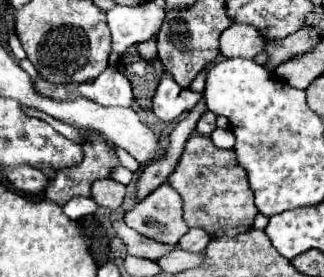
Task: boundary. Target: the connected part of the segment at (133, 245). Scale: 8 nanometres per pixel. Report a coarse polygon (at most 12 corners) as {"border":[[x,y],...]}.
{"border":[[122,219],[112,223],[124,241],[128,255],[156,259],[170,251],[170,245],[152,241]]}

